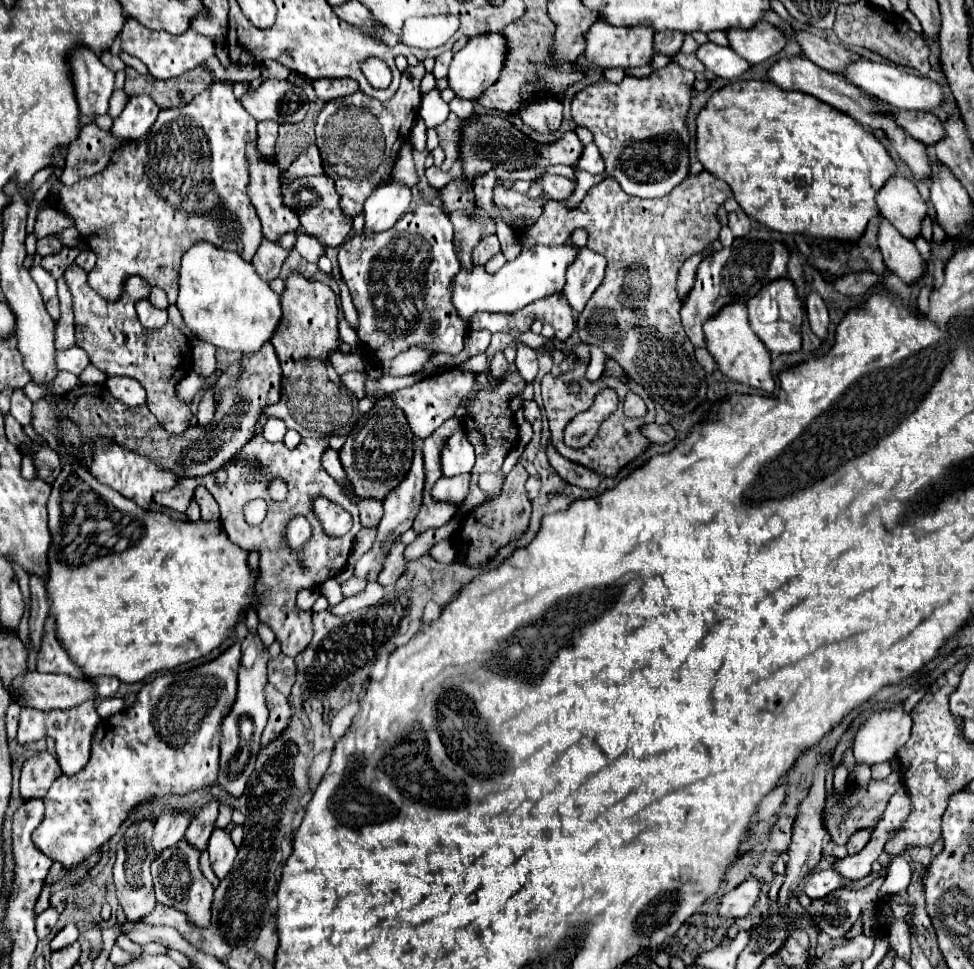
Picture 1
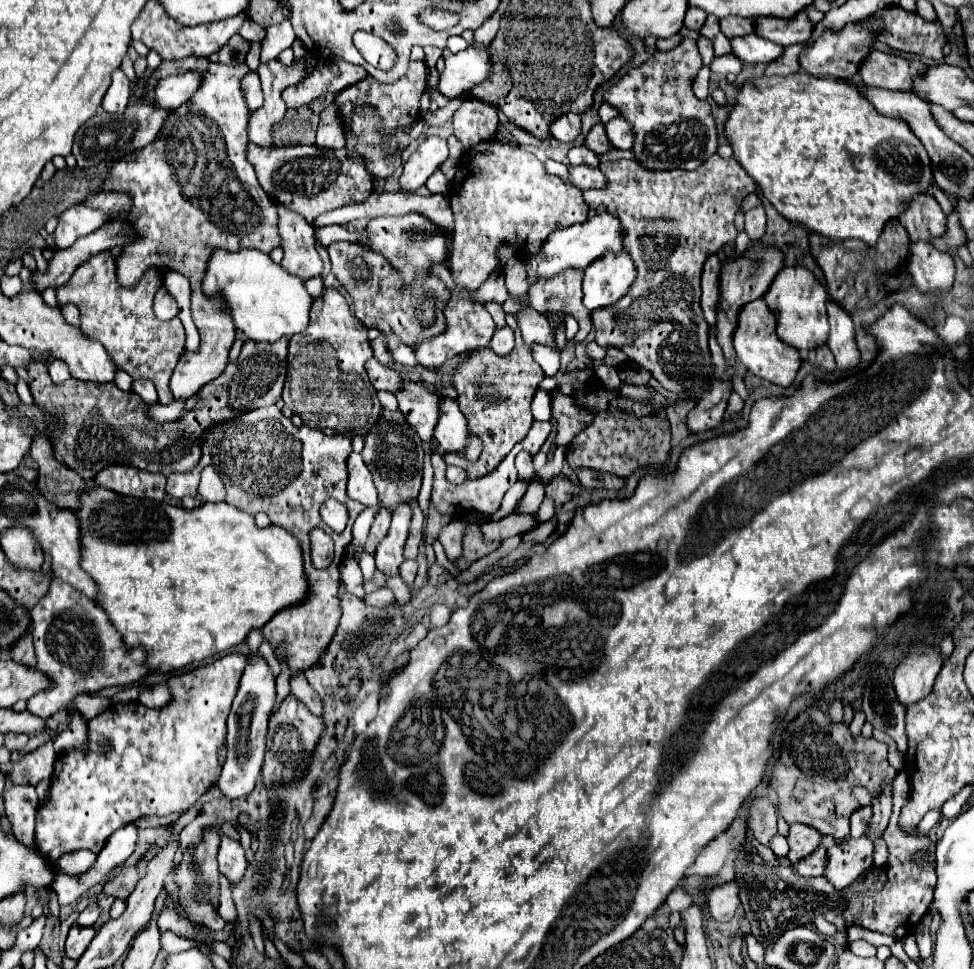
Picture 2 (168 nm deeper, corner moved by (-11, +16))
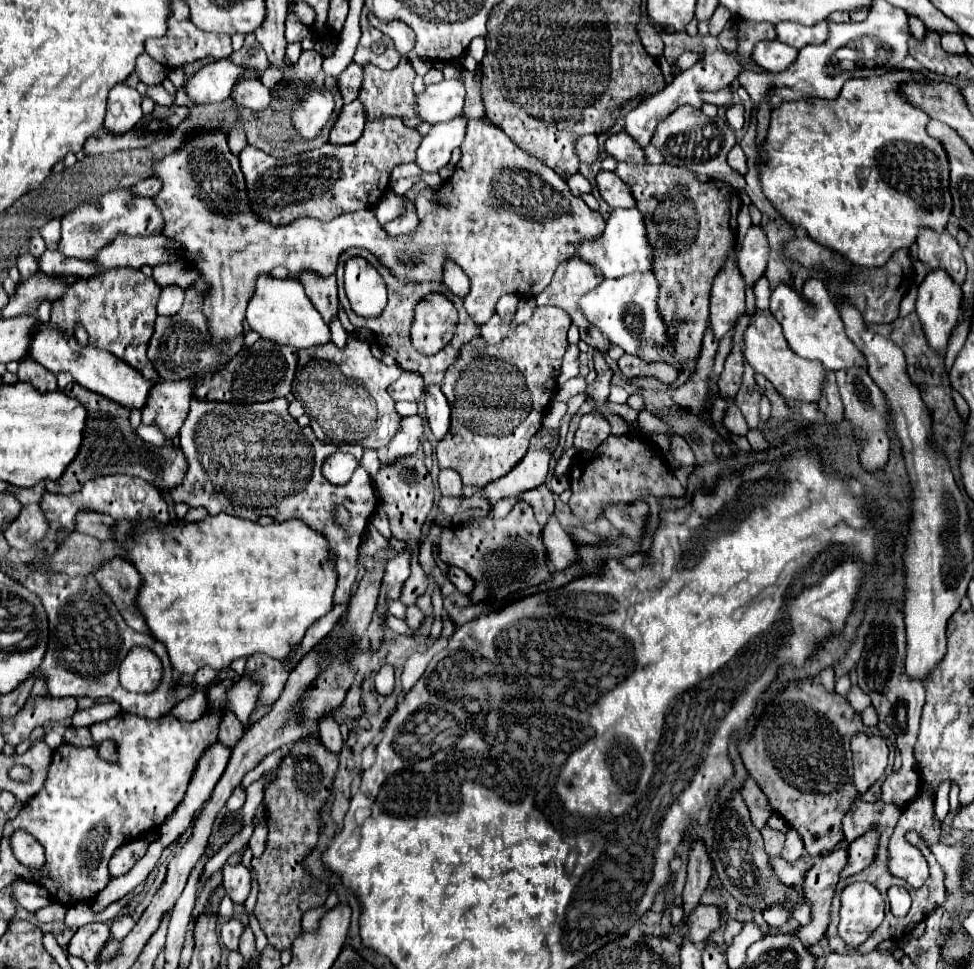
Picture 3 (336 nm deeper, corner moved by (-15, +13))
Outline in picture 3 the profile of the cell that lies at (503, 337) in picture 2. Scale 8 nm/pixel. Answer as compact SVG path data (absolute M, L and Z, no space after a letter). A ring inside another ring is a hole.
M493 315L493 317L489 319L489 323L485 323L485 325L481 327L481 337L483 337L487 343L497 345L497 343L507 335L507 331L509 331L509 323L505 323L499 315Z

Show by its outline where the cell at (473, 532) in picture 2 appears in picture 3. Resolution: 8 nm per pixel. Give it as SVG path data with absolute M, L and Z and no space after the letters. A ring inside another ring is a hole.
M523 503L515 505L505 519L487 517L481 523L447 527L441 535L437 557L447 565L467 571L477 581L475 591L471 593L473 601L487 599L485 597L487 589L491 589L489 601L493 599L501 601L509 593L515 593L531 585L539 585L541 581L547 581L551 577L545 565L547 555L539 537L541 537L541 525L537 523L533 509L527 503Z

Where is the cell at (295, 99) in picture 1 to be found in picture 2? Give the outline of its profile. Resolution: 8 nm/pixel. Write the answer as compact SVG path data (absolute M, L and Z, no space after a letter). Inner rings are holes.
M249 72L249 74L243 76L241 92L243 92L243 98L247 100L247 106L251 108L251 112L261 108L263 92L261 92L261 82L259 82L259 74L257 72Z

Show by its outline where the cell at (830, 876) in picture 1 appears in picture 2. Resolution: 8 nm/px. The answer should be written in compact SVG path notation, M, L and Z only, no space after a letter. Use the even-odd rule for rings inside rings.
M819 846L815 848L809 856L805 856L803 860L795 862L793 868L799 876L823 876L825 872L825 864L827 864L827 858L825 858L825 848Z

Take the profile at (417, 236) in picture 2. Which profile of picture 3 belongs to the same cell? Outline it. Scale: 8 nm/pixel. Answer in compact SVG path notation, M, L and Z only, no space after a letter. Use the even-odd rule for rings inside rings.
M411 207L411 211L407 211L407 215L383 225L383 231L387 235L411 235L417 231L417 227L419 227L419 217L417 217L415 209Z

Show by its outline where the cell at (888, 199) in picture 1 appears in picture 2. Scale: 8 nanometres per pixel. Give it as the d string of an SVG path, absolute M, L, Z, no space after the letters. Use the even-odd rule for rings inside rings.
M919 194L903 212L899 222L907 228L913 242L931 240L945 234L947 216L931 194Z

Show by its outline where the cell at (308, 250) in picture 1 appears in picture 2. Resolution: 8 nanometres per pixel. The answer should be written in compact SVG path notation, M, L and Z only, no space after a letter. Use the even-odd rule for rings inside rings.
M335 242L331 246L327 246L327 252L331 256L331 272L335 274L335 278L343 284L343 288L349 292L349 296L353 298L353 306L355 306L355 316L367 326L367 328L377 328L383 334L397 334L399 340L413 348L415 342L423 344L423 340L431 340L435 334L443 332L445 324L445 316L443 310L451 298L451 290L437 278L437 276L429 276L429 278L415 278L411 284L405 284L403 278L399 276L397 270L391 270L391 266L387 264L387 260L383 260L383 256L379 256L377 252L371 252L359 244L351 244L351 242ZM353 258L365 258L367 268L371 270L371 280L367 282L357 282L353 278L351 272L351 260ZM425 292L435 292L437 294L437 322L433 324L433 332L427 334L429 328L421 328L419 320L413 316L415 306L419 306L423 302L423 294Z

